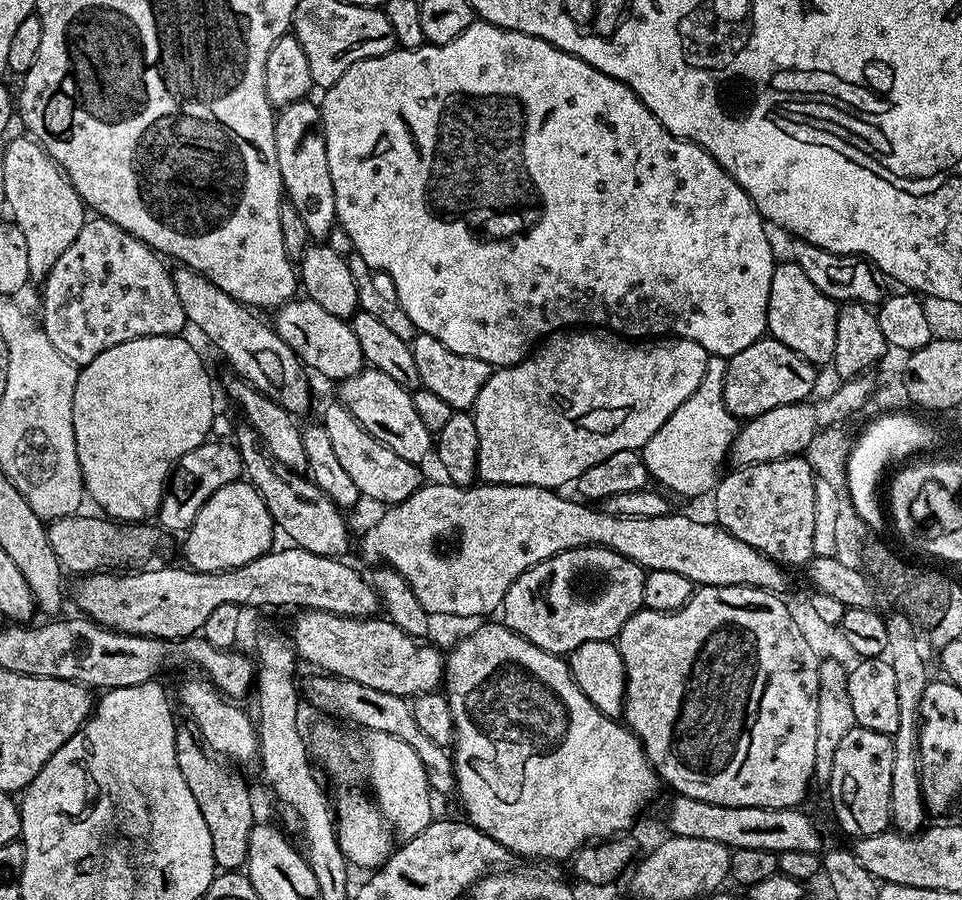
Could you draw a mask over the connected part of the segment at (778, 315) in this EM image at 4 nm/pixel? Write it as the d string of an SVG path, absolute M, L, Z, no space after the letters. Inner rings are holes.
M795 262L777 263L770 282L768 327L771 339L790 346L802 358L817 366L827 365L834 354L834 334L838 334L837 301L831 300Z

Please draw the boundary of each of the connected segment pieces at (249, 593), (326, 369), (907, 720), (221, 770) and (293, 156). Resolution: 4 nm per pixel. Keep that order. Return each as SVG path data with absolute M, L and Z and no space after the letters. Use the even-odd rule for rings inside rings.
M287 546L288 548L280 548L277 547L275 550L270 550L266 554L262 554L258 558L254 558L254 562L246 562L246 566L238 566L237 568L232 569L230 572L193 572L191 568L187 566L181 566L181 568L156 568L157 566L149 567L147 570L136 570L133 572L136 572L133 574L133 576L120 576L124 574L117 574L115 571L112 570L101 570L98 572L93 572L91 574L84 574L79 577L80 580L76 584L76 604L78 607L81 608L83 615L87 617L87 619L92 620L95 622L95 624L100 624L104 628L112 628L116 632L129 632L130 634L134 634L135 636L153 636L154 638L162 638L163 640L180 640L184 636L195 636L197 633L201 631L204 627L204 623L206 622L206 618L210 618L210 613L215 610L218 606L224 606L226 604L239 604L241 609L248 610L248 608L296 608L295 610L326 610L327 612L330 612L332 614L342 614L343 616L362 616L365 618L372 618L377 615L381 611L380 607L380 599L378 598L378 594L375 592L375 590L372 588L372 581L369 579L367 575L364 576L362 573L359 572L356 568L351 568L350 565L344 564L348 563L345 562L343 559L337 558L335 556L323 556L322 554L314 554L310 550L306 550L305 548L297 548L295 546Z
M293 298L275 309L274 316L278 338L282 338L282 342L286 342L290 350L294 350L305 369L313 373L321 372L326 379L333 382L345 380L364 371L366 361L362 354L362 346L358 346L358 338L354 338L351 323L342 318L334 318L334 314L322 310L318 302L307 298Z
M901 612L887 613L884 616L888 639L886 658L890 666L894 666L894 678L898 689L898 730L892 737L894 762L890 769L890 814L892 815L891 827L895 831L911 834L921 831L926 824L918 760L918 734L920 733L920 703L928 685L930 673L928 673L928 664L924 661L924 652L916 641L917 625L911 615Z
M180 726L176 730L178 770L182 770L182 778L186 778L186 786L190 786L190 794L194 794L198 810L202 810L202 818L206 818L206 826L210 830L210 846L214 846L214 862L217 869L243 869L248 863L250 830L254 823L252 792L238 773L231 772L227 768L229 767L227 763L221 762L215 755L205 751L197 733L191 727L188 728Z
M312 98L290 102L275 113L274 154L278 154L278 174L284 183L283 195L294 202L309 237L327 241L330 230L338 224L334 206L334 181L330 178L330 162L326 162L326 138L320 121L320 105Z

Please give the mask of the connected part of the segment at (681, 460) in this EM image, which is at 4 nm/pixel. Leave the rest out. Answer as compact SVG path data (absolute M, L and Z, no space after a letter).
M709 355L706 374L702 374L698 390L666 418L662 430L642 449L649 477L669 493L700 496L703 492L711 493L721 479L720 467L729 459L729 448L738 429L737 417L730 414L724 401L725 363L725 357Z

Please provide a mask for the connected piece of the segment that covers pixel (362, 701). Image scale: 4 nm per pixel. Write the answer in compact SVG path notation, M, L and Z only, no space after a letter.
M312 674L302 680L302 696L308 700L320 712L328 716L341 716L360 728L368 728L369 733L381 732L382 734L394 734L394 738L402 738L422 758L422 766L426 770L428 784L433 793L456 792L456 765L452 763L452 752L448 748L438 746L438 742L432 741L426 733L414 722L412 705L405 697L398 694L386 694L386 690L373 690L370 686L362 686L362 682L350 682L341 676L331 674Z

